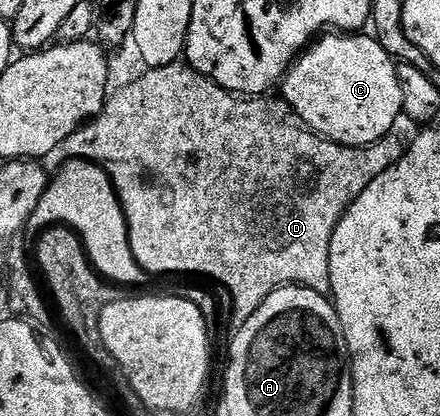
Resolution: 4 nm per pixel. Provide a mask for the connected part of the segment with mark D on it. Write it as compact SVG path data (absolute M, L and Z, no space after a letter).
M176 64L173 66L156 66L154 68L147 68L142 71L144 74L140 78L132 80L128 86L123 86L119 91L112 93L107 101L103 104L103 110L100 114L96 114L90 122L82 125L79 129L69 135L63 141L61 147L62 153L67 153L68 159L82 158L85 162L92 162L95 166L100 166L104 172L109 176L109 180L115 189L115 195L119 198L119 202L123 206L123 214L127 218L127 235L131 241L131 251L136 260L139 261L140 266L148 275L151 274L204 274L207 278L216 278L225 289L231 290L231 302L235 305L235 323L236 327L243 326L245 320L249 320L249 316L253 316L253 312L257 312L257 308L261 308L261 304L274 291L279 290L283 286L308 286L313 292L318 294L330 295L331 293L331 277L329 276L329 248L331 247L331 237L337 228L339 221L343 219L344 212L347 211L353 204L353 200L357 200L357 196L361 196L361 192L365 192L365 188L369 188L369 184L373 184L373 180L377 180L377 176L381 176L381 172L385 172L389 168L393 168L393 164L397 164L397 160L403 158L405 149L405 142L398 138L398 133L392 132L386 134L381 140L377 140L368 146L342 146L340 142L328 142L325 138L320 138L313 130L308 130L306 126L300 124L293 117L286 102L280 100L278 97L263 97L263 96L240 96L231 93L230 90L222 90L221 87L215 83L212 78L205 74L198 74L193 67L186 64Z

